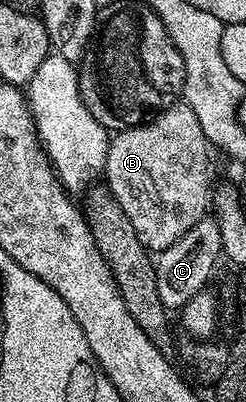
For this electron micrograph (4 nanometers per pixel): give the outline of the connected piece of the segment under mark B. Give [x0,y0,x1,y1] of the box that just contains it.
[103,100,210,252]

